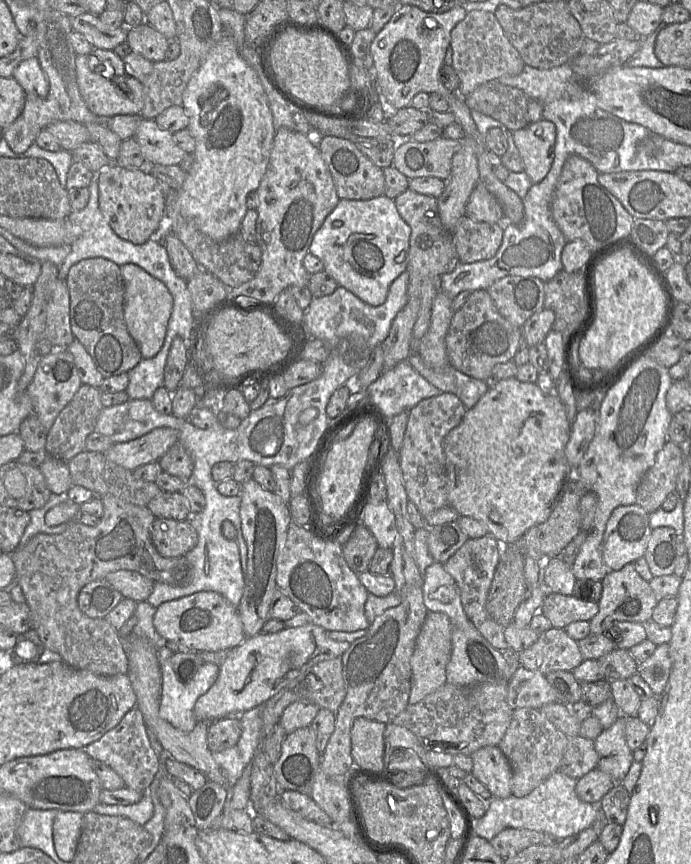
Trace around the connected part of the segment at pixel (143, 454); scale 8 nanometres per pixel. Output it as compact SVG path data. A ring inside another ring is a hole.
M161 427L140 438L114 443L104 454L110 461L134 471L142 465L157 462L176 442L178 432L172 428Z

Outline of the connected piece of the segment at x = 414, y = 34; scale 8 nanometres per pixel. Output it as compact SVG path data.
M399 5L389 22L376 34L370 51L374 63L374 78L376 88L388 109L398 110L410 105L412 98L419 92L438 93L448 102L449 111L454 115L467 139L475 142L475 153L478 160L479 182L500 203L505 223L520 225L524 220L522 199L493 172L486 156L487 148L483 138L471 118L470 109L464 98L457 92L448 90L440 79L440 69L444 64L446 50L450 45L452 29L466 16L463 6L456 6L443 13L431 13L413 5Z

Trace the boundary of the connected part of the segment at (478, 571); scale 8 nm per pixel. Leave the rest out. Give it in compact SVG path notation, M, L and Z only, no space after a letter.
M492 535L468 539L444 564L444 569L454 578L460 590L463 609L477 630L497 650L506 655L515 655L504 637L504 626L495 622L487 612L488 592L501 560L503 545Z

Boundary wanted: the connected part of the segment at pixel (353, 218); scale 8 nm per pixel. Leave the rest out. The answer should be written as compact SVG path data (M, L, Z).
M382 194L366 200L340 199L313 236L309 252L317 256L338 283L371 306L382 305L391 283L406 270L409 260L410 226L400 216L395 201Z

